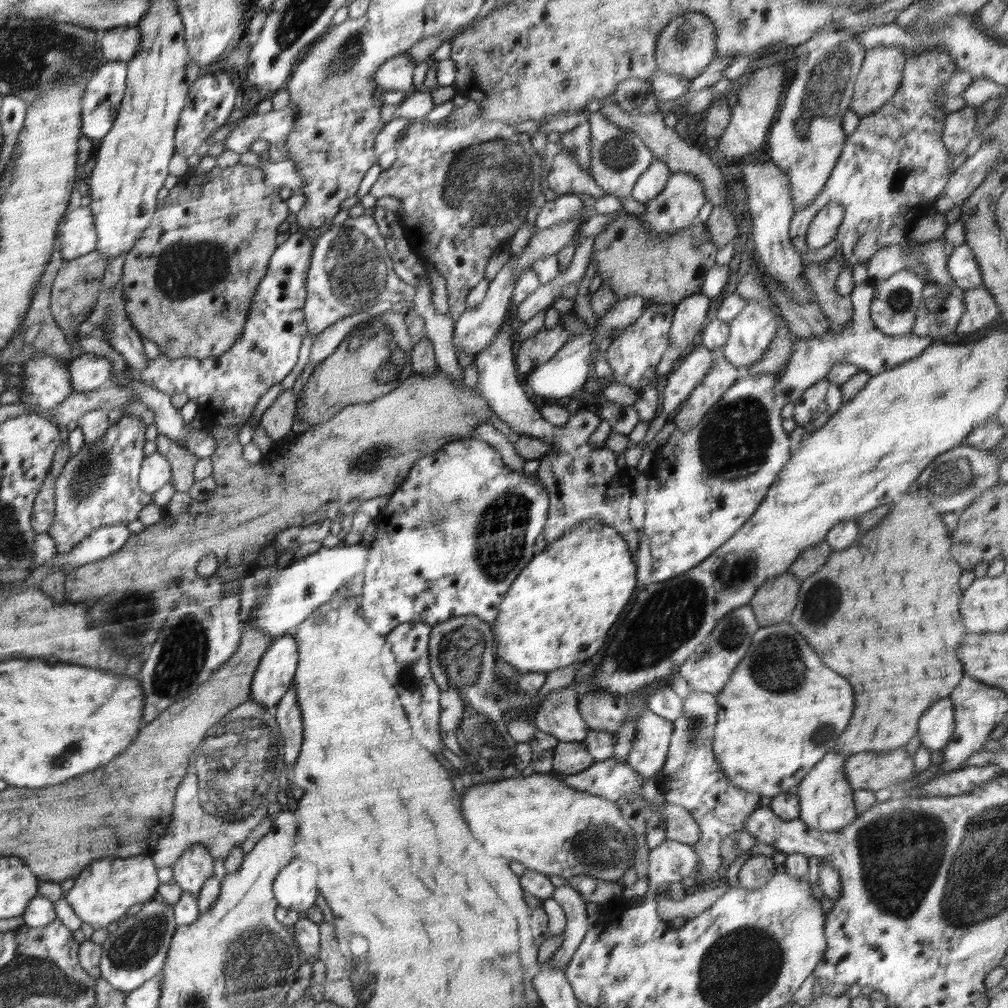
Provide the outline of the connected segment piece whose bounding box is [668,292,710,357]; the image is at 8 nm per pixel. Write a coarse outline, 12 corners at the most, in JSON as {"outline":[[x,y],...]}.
{"outline":[[698,294],[676,305],[668,344],[682,357],[708,316],[709,300]]}

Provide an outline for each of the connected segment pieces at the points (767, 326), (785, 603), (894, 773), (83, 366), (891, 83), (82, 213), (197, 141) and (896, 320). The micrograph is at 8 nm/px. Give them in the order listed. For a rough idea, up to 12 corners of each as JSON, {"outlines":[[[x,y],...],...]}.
{"outlines":[[[756,300],[729,322],[720,353],[748,367],[768,350],[778,322]],[[771,578],[748,602],[759,628],[787,620],[800,582]],[[906,748],[844,761],[852,790],[895,789],[915,776]],[[82,353],[69,362],[72,390],[103,388],[112,362]],[[874,45],[849,110],[861,118],[894,96],[908,53]],[[89,206],[69,211],[61,226],[63,261],[95,251],[99,242]],[[228,74],[190,88],[175,152],[196,153],[230,119],[238,87]],[[905,268],[875,280],[869,308],[890,336],[911,334],[926,283]]]}

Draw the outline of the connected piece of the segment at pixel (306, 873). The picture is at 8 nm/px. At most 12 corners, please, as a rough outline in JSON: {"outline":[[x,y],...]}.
{"outline":[[294,857],[274,879],[278,907],[298,913],[314,905],[319,876]]}

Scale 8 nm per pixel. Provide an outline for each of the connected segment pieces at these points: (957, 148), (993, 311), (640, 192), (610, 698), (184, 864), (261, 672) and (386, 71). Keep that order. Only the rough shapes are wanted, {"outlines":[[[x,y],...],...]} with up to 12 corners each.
{"outlines":[[[978,106],[947,115],[942,143],[955,158],[977,132]],[[984,286],[965,291],[960,338],[996,324],[1000,308]],[[652,161],[633,186],[640,204],[656,198],[671,172],[666,162]],[[590,690],[577,707],[591,730],[615,734],[629,702]],[[194,844],[172,866],[184,892],[198,894],[214,875],[206,846]],[[293,636],[270,642],[249,698],[264,710],[288,692],[298,664]],[[407,54],[376,69],[372,80],[385,91],[409,90],[415,65]]]}

